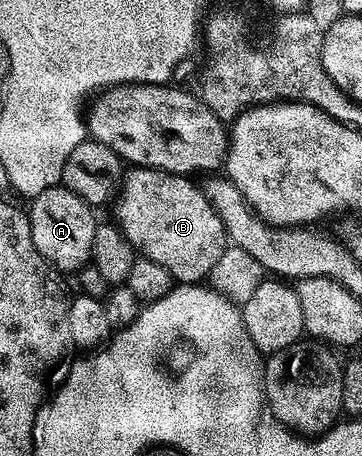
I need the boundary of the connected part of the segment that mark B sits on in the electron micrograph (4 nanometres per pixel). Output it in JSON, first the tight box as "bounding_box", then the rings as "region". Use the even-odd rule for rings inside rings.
{"bounding_box":[116,167,227,284],"region":[[[130,167],[123,178],[123,187],[116,199],[116,223],[121,232],[132,242],[134,249],[144,259],[159,262],[163,270],[173,275],[174,281],[183,284],[195,284],[204,281],[210,270],[223,258],[227,247],[225,227],[215,214],[211,202],[205,197],[200,187],[193,185],[194,181],[188,176],[176,176],[170,172],[160,172],[154,168]]]}

